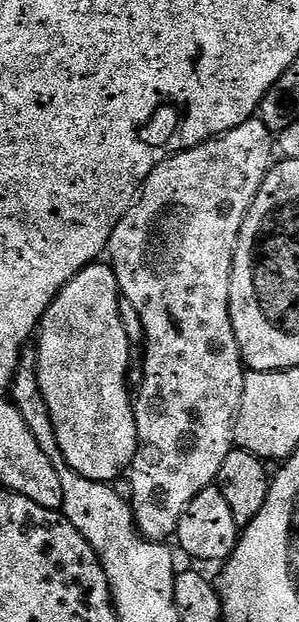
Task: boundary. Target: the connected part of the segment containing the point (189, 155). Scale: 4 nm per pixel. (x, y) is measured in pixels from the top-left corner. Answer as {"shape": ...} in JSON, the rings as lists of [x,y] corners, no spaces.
{"shape":[[[260,119],[244,121],[239,127],[227,131],[221,137],[213,137],[205,141],[199,147],[191,147],[187,151],[177,153],[167,158],[151,175],[145,184],[141,186],[141,192],[133,206],[123,215],[123,219],[115,227],[115,231],[109,240],[108,256],[111,258],[113,270],[117,273],[117,284],[126,302],[133,304],[141,325],[145,328],[145,382],[141,385],[141,398],[136,398],[135,412],[137,414],[137,453],[133,456],[133,463],[128,470],[127,478],[133,484],[133,517],[137,520],[137,529],[142,537],[148,541],[168,542],[174,536],[179,527],[179,519],[183,519],[183,511],[208,485],[216,482],[219,475],[219,467],[223,467],[223,459],[235,448],[233,439],[233,427],[237,424],[237,412],[243,399],[243,387],[247,366],[241,359],[241,348],[235,339],[235,331],[231,323],[231,311],[229,300],[231,299],[231,275],[235,263],[235,251],[239,243],[241,228],[245,218],[249,215],[249,208],[255,203],[255,195],[263,187],[269,170],[275,164],[275,133],[265,126]]]}

